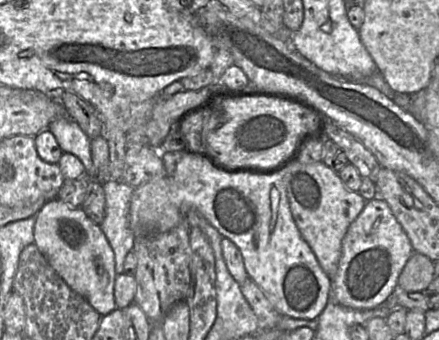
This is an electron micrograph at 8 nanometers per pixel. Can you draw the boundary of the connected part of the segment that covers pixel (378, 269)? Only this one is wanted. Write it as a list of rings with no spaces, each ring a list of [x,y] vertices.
[[[381,197],[367,201],[342,241],[338,270],[331,280],[332,300],[357,310],[381,306],[398,287],[399,276],[413,254],[412,244],[387,202]]]

